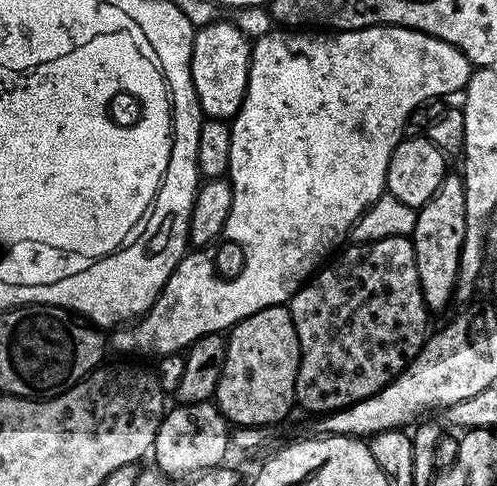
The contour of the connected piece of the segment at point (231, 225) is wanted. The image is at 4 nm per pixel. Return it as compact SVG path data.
M373 26L356 28L352 32L273 30L264 36L255 37L252 44L252 61L248 71L248 85L244 101L230 124L232 129L230 134L230 166L226 177L232 183L234 202L230 202L230 218L226 218L223 239L240 247L236 252L237 258L240 259L240 269L233 276L223 276L220 273L219 247L209 246L189 251L180 259L178 266L170 274L170 278L164 283L160 297L153 302L152 307L131 326L124 326L113 331L116 333L110 336L111 347L113 344L120 352L149 352L153 358L168 356L172 352L183 353L191 348L193 342L198 338L208 336L211 332L223 333L225 330L231 329L232 325L239 320L244 320L258 310L287 305L293 294L303 288L313 273L329 259L327 256L331 254L332 247L347 232L349 235L353 231L356 221L360 219L360 213L365 212L375 200L379 200L381 196L385 195L388 163L392 157L392 151L405 135L408 115L422 102L448 98L451 92L457 91L456 93L459 93L467 88L473 71L473 64L454 46L450 46L444 40L428 36L424 32L415 32L412 28Z

